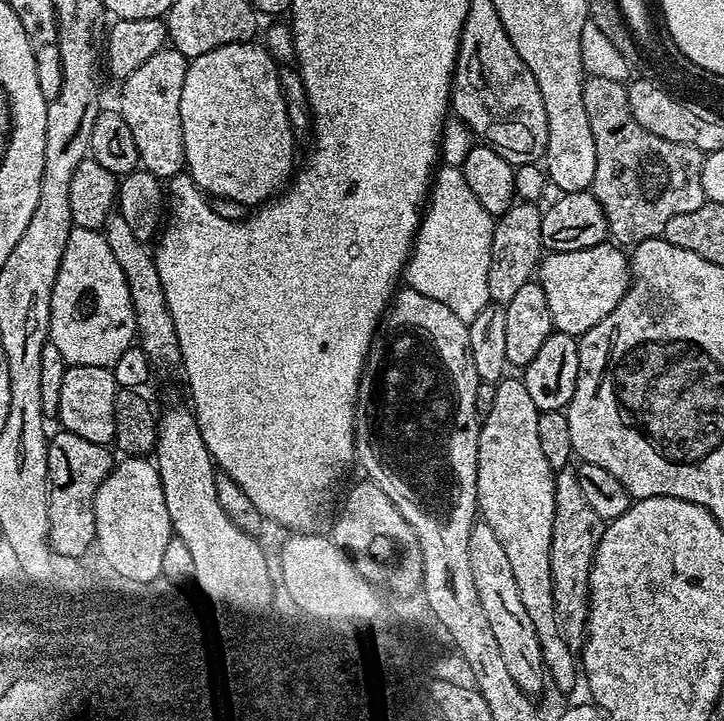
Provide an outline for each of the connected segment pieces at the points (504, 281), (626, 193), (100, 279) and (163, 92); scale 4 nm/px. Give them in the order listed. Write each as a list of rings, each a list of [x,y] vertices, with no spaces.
[[[516,202],[496,220],[494,238],[490,242],[490,301],[493,304],[507,306],[510,298],[521,286],[526,286],[537,275],[542,259],[542,212],[535,203]]]
[[[588,76],[582,90],[582,106],[586,106],[586,118],[590,118],[590,134],[594,134],[596,151],[594,182],[590,191],[602,206],[608,223],[608,235],[617,245],[635,246],[644,240],[663,237],[670,218],[675,218],[677,214],[690,214],[690,210],[698,210],[698,206],[706,202],[702,190],[705,153],[694,146],[666,142],[666,138],[650,134],[650,130],[643,128],[634,118],[628,101],[628,89],[621,81]]]
[[[73,227],[72,231],[68,234],[68,241],[64,247],[62,260],[58,266],[58,276],[54,282],[54,290],[50,298],[50,326],[48,327],[48,339],[50,343],[58,346],[58,351],[62,353],[62,358],[70,366],[77,364],[78,366],[102,366],[103,368],[111,368],[114,362],[118,362],[118,358],[122,358],[125,350],[133,347],[137,336],[136,312],[132,309],[132,303],[130,302],[130,290],[126,286],[126,276],[122,274],[122,266],[118,266],[118,262],[114,259],[114,253],[110,250],[103,231],[95,228]]]
[[[165,46],[153,54],[147,62],[142,62],[134,74],[130,74],[120,85],[120,104],[118,111],[126,118],[126,126],[130,126],[130,135],[138,146],[140,167],[154,174],[161,182],[167,182],[173,176],[179,176],[185,171],[184,143],[182,142],[182,82],[186,82],[186,70],[190,63],[177,48]]]

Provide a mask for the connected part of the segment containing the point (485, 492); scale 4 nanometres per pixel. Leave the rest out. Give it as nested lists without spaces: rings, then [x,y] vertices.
[[[505,378],[496,384],[494,406],[482,419],[478,438],[478,494],[476,507],[489,524],[514,572],[518,595],[540,643],[547,675],[560,688],[578,684],[578,660],[560,635],[554,618],[554,590],[550,582],[550,538],[554,530],[556,472],[538,443],[540,413],[523,379]]]

